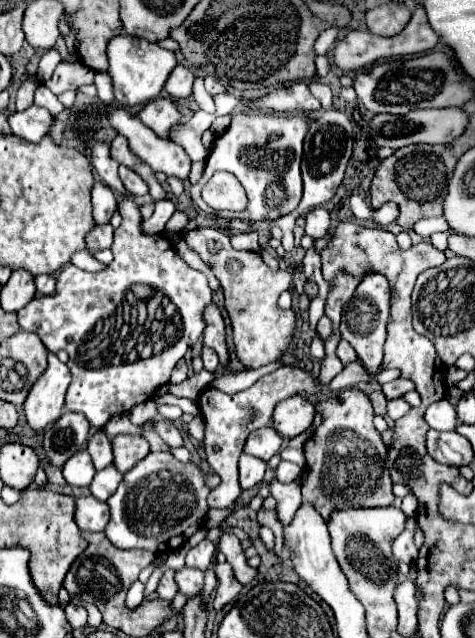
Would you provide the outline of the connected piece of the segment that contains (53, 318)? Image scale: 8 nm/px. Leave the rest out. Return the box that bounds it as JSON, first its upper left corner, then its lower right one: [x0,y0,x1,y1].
[19,143,211,429]

